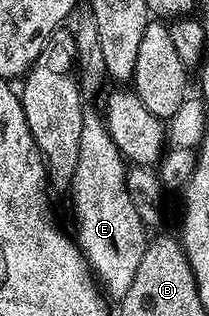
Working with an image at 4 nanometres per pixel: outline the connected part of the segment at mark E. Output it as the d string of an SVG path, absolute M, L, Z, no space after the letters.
M83 103L80 126L80 158L76 158L74 179L69 191L74 192L74 216L78 219L76 243L87 260L90 269L100 281L107 297L121 298L128 294L140 260L148 243L148 229L142 224L133 202L133 195L126 185L128 161L112 140L103 113Z

